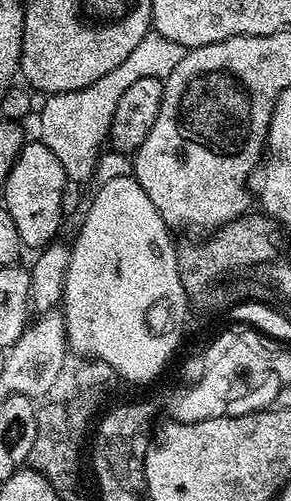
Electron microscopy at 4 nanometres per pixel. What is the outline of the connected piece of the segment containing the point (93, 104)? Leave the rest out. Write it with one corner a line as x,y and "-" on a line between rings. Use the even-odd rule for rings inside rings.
151,33
144,37
144,41
140,41
140,45
136,45
136,49
132,49
132,53
128,53
128,57
124,57
124,61
120,61
120,65
116,65
116,69
112,69
112,73
104,73
100,81
84,89
48,95
41,100
42,112
38,115
38,131
42,134
39,135
40,141
48,149
52,149
52,154
56,156
56,161
60,161
67,179
83,185
89,184
89,179
93,177
94,170
98,167
98,150
101,149
102,143
104,147
108,139
112,113
116,113
116,101
124,94
124,89
131,87
140,77
156,77
165,81
172,73
172,69
180,65
183,54
184,48
176,41
168,41
168,37

